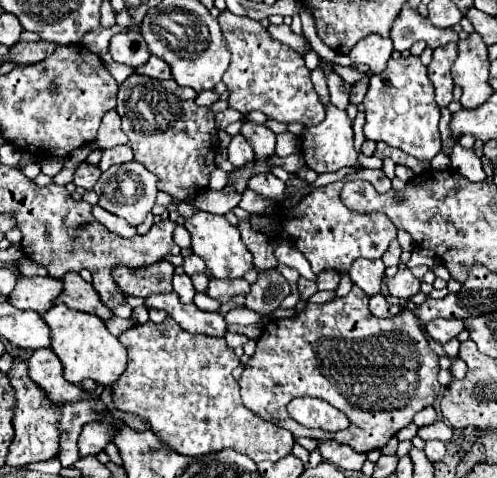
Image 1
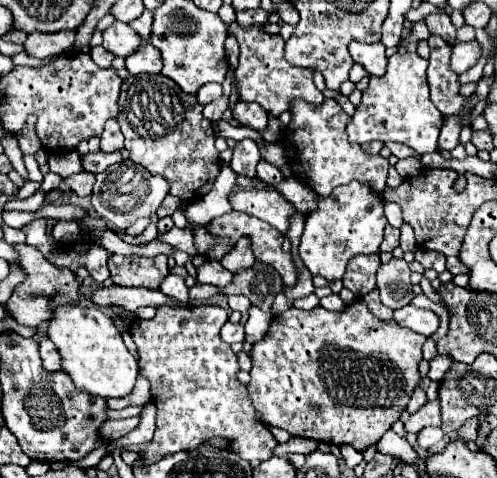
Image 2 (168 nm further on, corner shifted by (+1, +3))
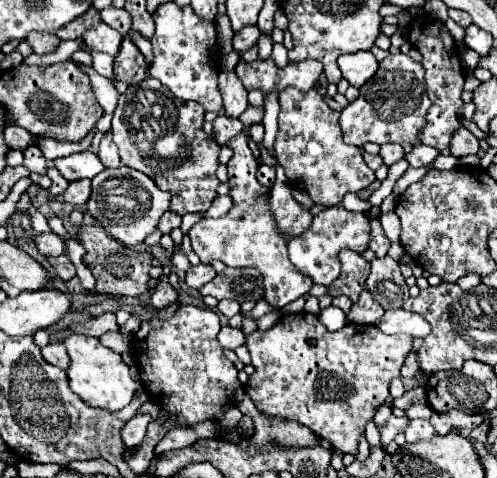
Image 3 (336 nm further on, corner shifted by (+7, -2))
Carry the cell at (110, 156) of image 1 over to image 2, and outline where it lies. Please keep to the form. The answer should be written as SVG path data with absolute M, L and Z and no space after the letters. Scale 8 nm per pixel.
M102 150L92 152L92 154L84 154L84 156L80 156L80 158L82 158L82 168L84 168L86 172L92 172L92 174L102 172L102 170L106 170L108 166L112 166L112 164L116 164L116 162L122 162L120 152L106 154L106 152L102 152Z

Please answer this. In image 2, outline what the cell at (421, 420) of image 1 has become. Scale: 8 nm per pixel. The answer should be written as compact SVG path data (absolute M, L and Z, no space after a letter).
M416 386L416 388L414 388L414 394L410 396L410 402L408 402L406 410L408 410L410 414L414 414L418 408L422 408L424 402L426 402L426 394L424 394L424 390L422 390L420 386Z

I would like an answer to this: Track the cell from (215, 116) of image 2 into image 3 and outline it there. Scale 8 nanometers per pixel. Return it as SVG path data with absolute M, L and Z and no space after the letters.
M164 3L154 11L154 61L148 69L150 77L158 79L178 99L192 99L200 103L204 111L220 113L223 102L218 89L218 51L216 51L216 25L214 21L200 19L192 7L178 7L176 3Z

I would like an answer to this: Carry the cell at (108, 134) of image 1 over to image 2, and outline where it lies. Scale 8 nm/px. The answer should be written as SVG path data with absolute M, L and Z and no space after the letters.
M110 118L110 122L106 122L104 132L102 132L102 142L100 142L100 150L102 152L120 152L124 148L124 136L120 132L118 120Z

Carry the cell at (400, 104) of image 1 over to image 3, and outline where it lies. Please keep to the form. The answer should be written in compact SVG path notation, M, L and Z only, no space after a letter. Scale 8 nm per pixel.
M388 55L380 61L376 75L360 89L360 97L352 101L340 117L344 143L362 147L364 143L398 143L418 147L420 133L426 127L426 113L432 107L432 101L426 93L424 67L412 61L408 55Z

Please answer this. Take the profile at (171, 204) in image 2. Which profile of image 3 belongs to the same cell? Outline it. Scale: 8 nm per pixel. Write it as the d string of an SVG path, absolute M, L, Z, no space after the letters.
M166 211L162 217L160 217L160 223L158 223L158 229L162 231L162 233L170 233L174 227L178 227L180 225L180 215L176 215L174 211Z

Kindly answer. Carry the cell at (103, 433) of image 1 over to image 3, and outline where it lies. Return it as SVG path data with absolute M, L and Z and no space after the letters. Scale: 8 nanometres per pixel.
M136 415L132 417L124 427L122 427L122 441L126 447L132 447L136 443L142 443L144 439L144 433L146 433L146 427L148 423L152 421L150 415Z

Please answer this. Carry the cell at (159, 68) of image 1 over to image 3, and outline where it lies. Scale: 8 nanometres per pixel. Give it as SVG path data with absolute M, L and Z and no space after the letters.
M126 35L120 47L120 53L114 59L114 77L128 85L136 85L142 79L146 79L146 73L148 73L148 63L144 55Z

